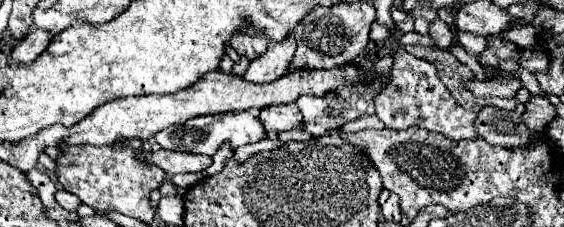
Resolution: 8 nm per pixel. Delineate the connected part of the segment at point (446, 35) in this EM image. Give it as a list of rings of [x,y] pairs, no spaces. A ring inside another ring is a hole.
[[[437,18],[435,22],[431,22],[429,36],[431,36],[433,44],[437,48],[441,48],[441,50],[447,50],[451,46],[451,30],[449,30],[449,24],[445,24],[441,18]]]

